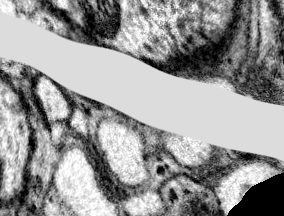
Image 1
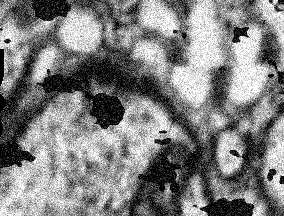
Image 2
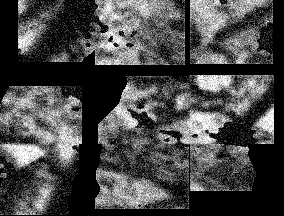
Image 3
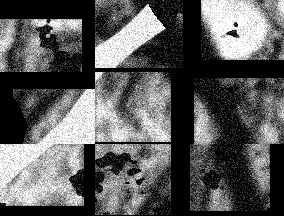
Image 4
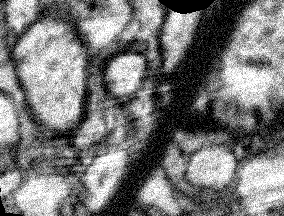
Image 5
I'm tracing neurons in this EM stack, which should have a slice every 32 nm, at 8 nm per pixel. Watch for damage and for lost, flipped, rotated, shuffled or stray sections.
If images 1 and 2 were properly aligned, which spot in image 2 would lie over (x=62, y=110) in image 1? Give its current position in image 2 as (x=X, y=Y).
(x=224, y=136)

